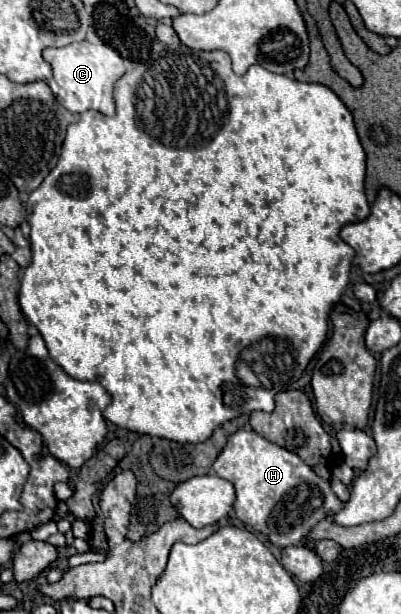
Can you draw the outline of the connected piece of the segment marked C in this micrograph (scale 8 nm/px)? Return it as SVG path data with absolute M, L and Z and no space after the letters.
M93 18L84 41L70 43L58 49L44 49L44 59L50 63L54 71L52 77L58 85L58 91L54 95L60 105L64 105L72 113L84 113L88 109L94 109L104 115L114 115L112 89L114 83L126 73L126 67L124 59L98 37Z

